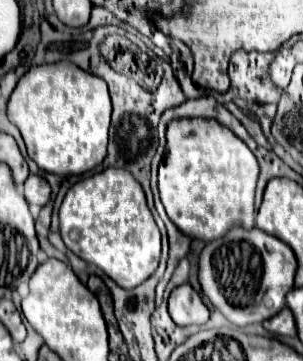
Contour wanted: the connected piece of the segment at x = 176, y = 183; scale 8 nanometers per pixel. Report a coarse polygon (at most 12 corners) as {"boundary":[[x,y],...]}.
{"boundary":[[217,120],[167,126],[159,194],[183,234],[255,226],[259,164]]}

